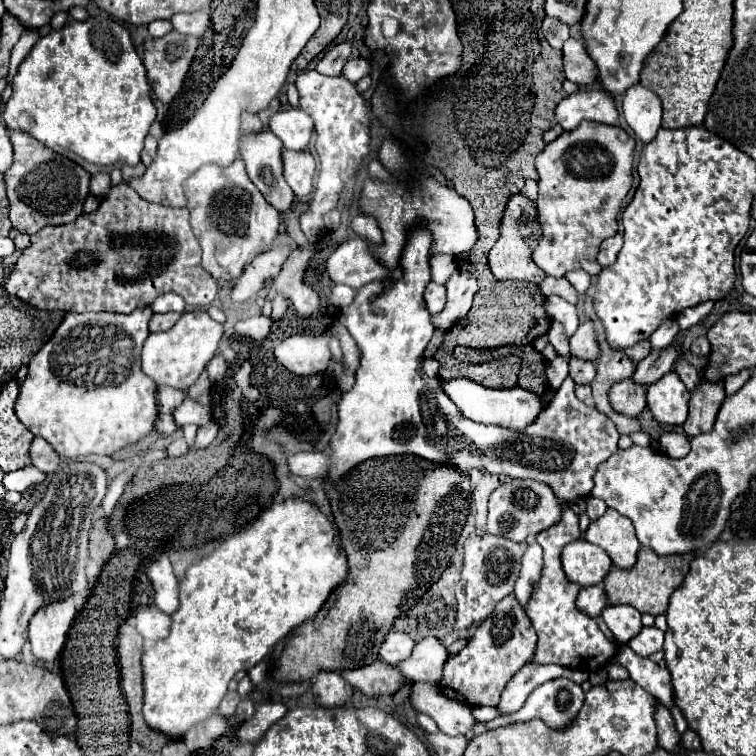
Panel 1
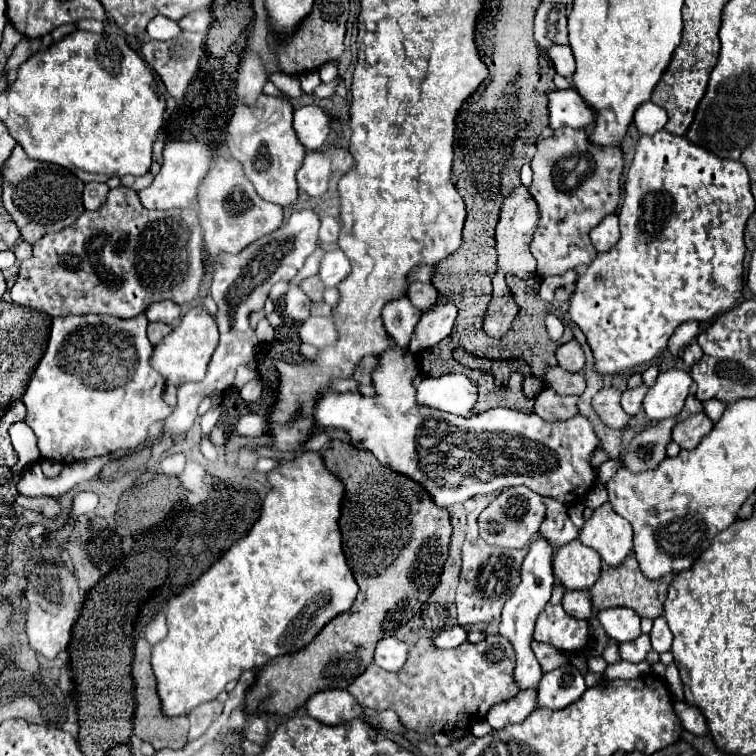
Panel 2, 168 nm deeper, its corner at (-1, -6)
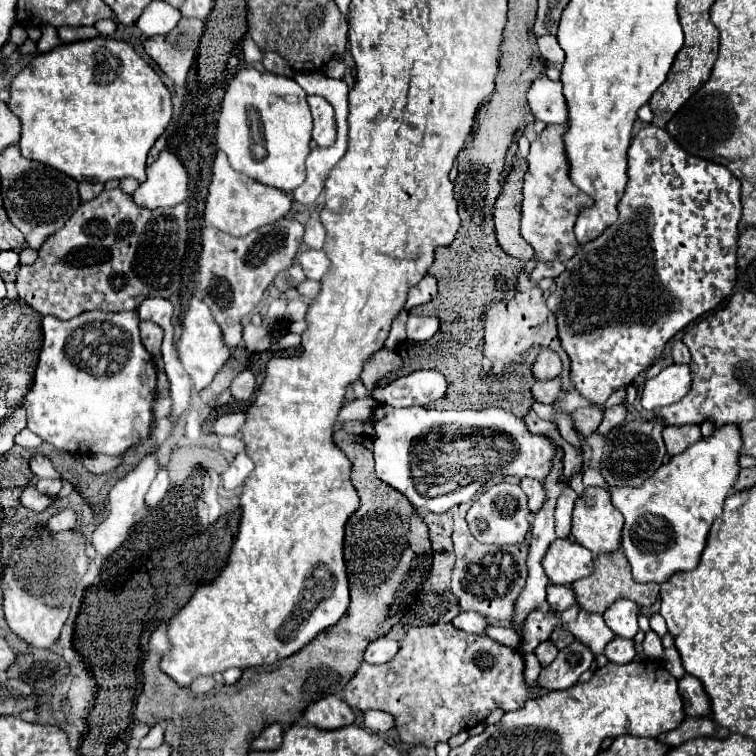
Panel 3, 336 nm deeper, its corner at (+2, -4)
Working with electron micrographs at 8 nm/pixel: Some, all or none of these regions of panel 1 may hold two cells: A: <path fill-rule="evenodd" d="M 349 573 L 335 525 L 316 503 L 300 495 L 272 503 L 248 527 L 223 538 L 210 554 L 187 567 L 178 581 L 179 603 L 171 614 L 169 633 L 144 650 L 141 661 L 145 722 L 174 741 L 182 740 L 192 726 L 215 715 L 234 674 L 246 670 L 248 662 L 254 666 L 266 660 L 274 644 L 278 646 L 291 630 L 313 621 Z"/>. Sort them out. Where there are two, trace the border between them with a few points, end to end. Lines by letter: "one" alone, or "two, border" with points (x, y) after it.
A: one

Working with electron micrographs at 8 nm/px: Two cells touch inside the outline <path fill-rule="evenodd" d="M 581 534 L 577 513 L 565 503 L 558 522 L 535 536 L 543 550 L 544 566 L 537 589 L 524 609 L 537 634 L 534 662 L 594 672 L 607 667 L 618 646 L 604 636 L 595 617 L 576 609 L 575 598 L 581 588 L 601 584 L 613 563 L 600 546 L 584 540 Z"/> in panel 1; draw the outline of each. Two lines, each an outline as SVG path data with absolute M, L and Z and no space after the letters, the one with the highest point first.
M565 503L558 522L546 527L546 530L542 530L535 536L543 550L544 566L537 589L534 589L524 609L537 634L534 662L553 663L565 668L580 669L583 672L594 672L607 667L618 646L604 636L595 617L590 617L576 609L575 598L581 587L568 580L561 566L560 556L564 546L581 538L581 534L577 513Z
M584 538L566 544L560 558L568 580L581 588L601 584L613 566L610 556L600 546L595 546Z

